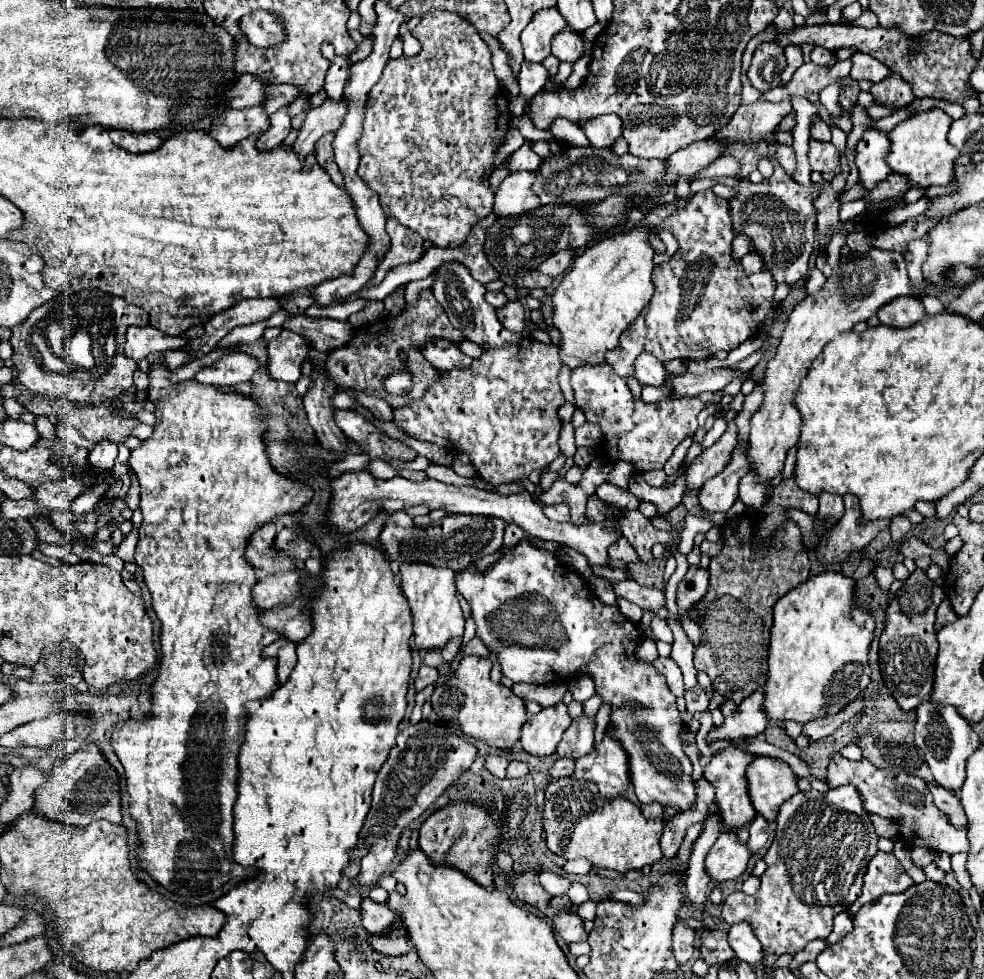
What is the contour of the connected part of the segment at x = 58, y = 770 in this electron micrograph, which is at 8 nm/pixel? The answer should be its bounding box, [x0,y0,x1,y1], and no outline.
[34,745,120,827]

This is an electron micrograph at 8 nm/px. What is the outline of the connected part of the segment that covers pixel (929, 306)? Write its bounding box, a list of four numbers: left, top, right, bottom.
[922,295,944,315]

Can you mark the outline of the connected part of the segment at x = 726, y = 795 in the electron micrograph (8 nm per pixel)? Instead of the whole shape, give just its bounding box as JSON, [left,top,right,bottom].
[704,747,756,833]

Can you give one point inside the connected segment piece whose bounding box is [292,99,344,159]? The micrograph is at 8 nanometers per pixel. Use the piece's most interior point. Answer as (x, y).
(327, 118)

